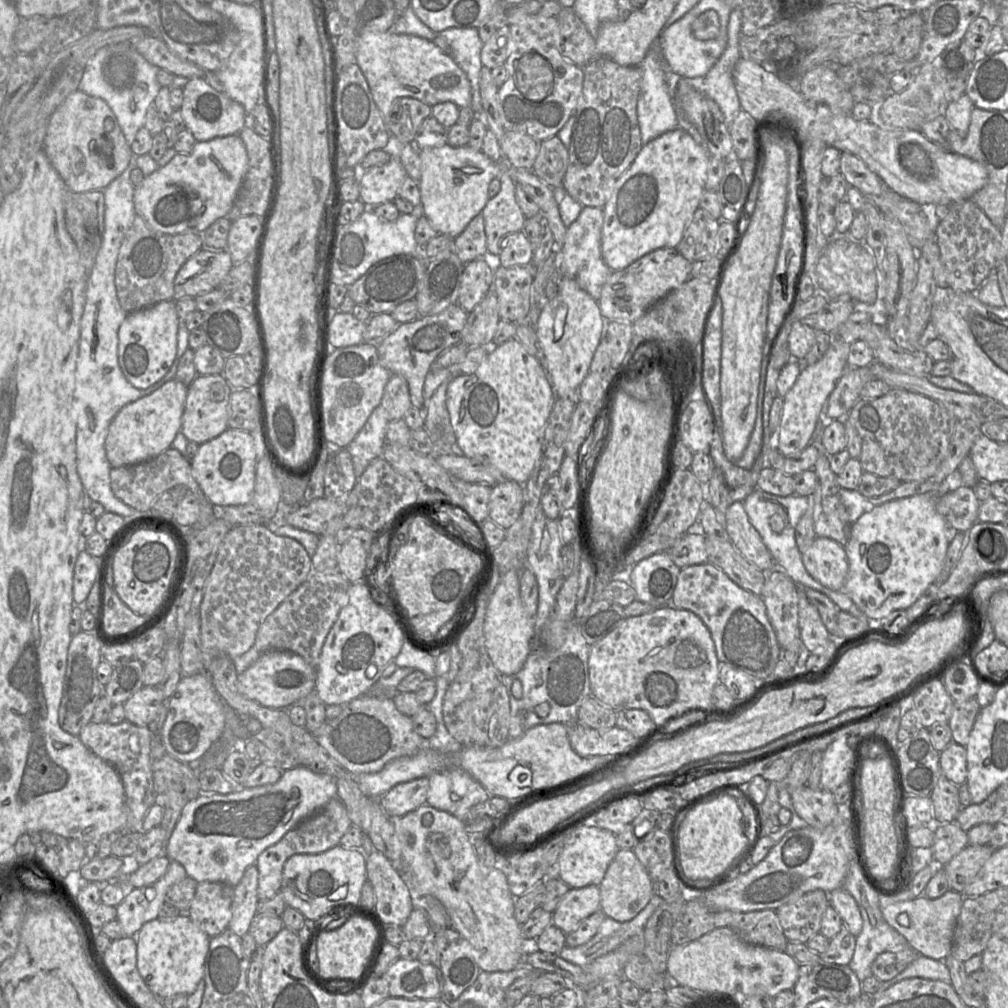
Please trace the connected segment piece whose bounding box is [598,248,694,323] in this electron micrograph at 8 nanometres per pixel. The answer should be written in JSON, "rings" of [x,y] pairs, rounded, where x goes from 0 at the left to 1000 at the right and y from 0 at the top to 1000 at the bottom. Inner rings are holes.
{"rings":[[[672,247],[649,248],[618,268],[608,269],[597,285],[593,298],[596,313],[604,317],[629,320],[650,301],[680,281],[688,272],[688,262]]]}

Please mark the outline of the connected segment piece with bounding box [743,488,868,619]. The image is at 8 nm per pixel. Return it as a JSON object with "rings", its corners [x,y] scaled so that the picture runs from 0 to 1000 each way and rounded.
{"rings":[[[748,485],[737,497],[742,515],[752,527],[771,563],[776,564],[794,583],[806,583],[821,591],[833,605],[852,614],[861,614],[837,585],[825,585],[809,575],[800,565],[789,536],[789,523],[794,514],[805,505],[805,494],[786,490],[772,492]]]}

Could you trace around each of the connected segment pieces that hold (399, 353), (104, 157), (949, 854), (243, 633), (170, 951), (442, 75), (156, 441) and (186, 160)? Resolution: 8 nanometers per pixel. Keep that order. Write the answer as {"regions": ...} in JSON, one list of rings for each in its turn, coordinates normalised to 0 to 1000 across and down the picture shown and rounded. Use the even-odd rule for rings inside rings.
{"regions":[[[[451,301],[435,312],[399,320],[390,330],[376,339],[368,339],[374,341],[378,361],[389,371],[398,372],[404,378],[409,403],[420,404],[422,375],[436,352],[457,339],[457,330],[463,314],[464,311]]],[[[78,89],[68,93],[51,114],[44,136],[43,151],[66,188],[73,190],[103,188],[126,167],[129,159],[135,156],[107,103],[100,97],[88,95]],[[106,117],[112,121],[112,128],[109,131],[103,128],[103,119]]],[[[947,814],[927,818],[927,836],[925,841],[928,852],[928,865],[937,859],[961,837],[959,824]]],[[[264,521],[231,522],[217,542],[198,600],[199,647],[204,667],[210,655],[215,651],[226,650],[232,655],[245,647],[252,640],[255,626],[264,612],[305,574],[309,565],[309,554],[295,536],[285,532],[276,532]]],[[[181,906],[172,912],[144,916],[134,929],[136,961],[149,983],[159,992],[174,986],[190,986],[202,968],[208,931]]],[[[358,32],[353,63],[362,75],[369,96],[384,127],[389,102],[396,96],[408,96],[426,105],[449,101],[455,107],[467,105],[467,83],[462,72],[429,41],[422,38],[383,32]]],[[[171,376],[149,392],[124,402],[111,417],[104,437],[105,452],[110,463],[137,460],[171,443],[180,427],[186,391],[187,383]]],[[[237,133],[194,140],[188,152],[177,152],[164,165],[145,175],[134,186],[133,204],[151,227],[164,232],[201,231],[210,221],[228,210],[246,167],[246,154]]]]}

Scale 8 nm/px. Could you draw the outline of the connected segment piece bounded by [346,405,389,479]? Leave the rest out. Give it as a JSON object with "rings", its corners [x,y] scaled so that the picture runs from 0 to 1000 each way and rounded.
{"rings":[[[376,402],[351,437],[343,443],[348,451],[354,475],[371,455],[379,452],[385,421],[385,409]]]}

